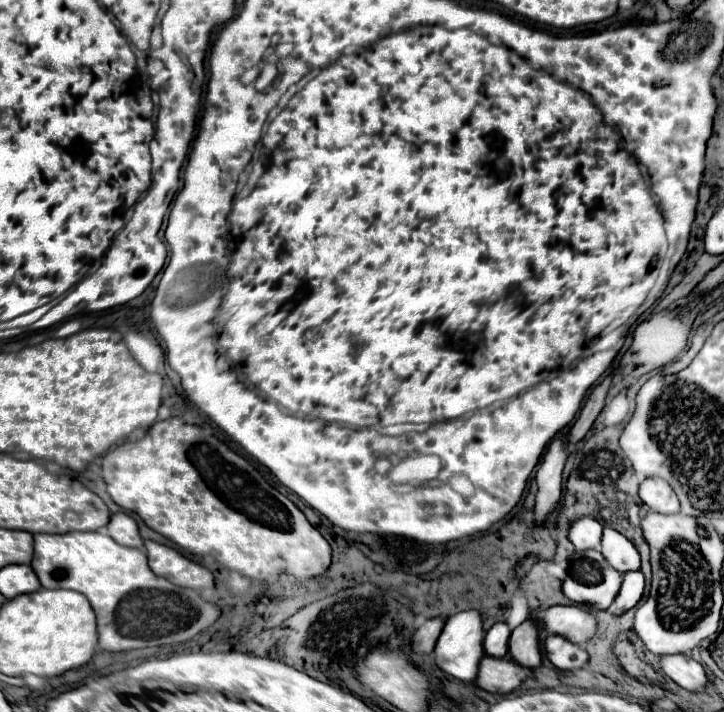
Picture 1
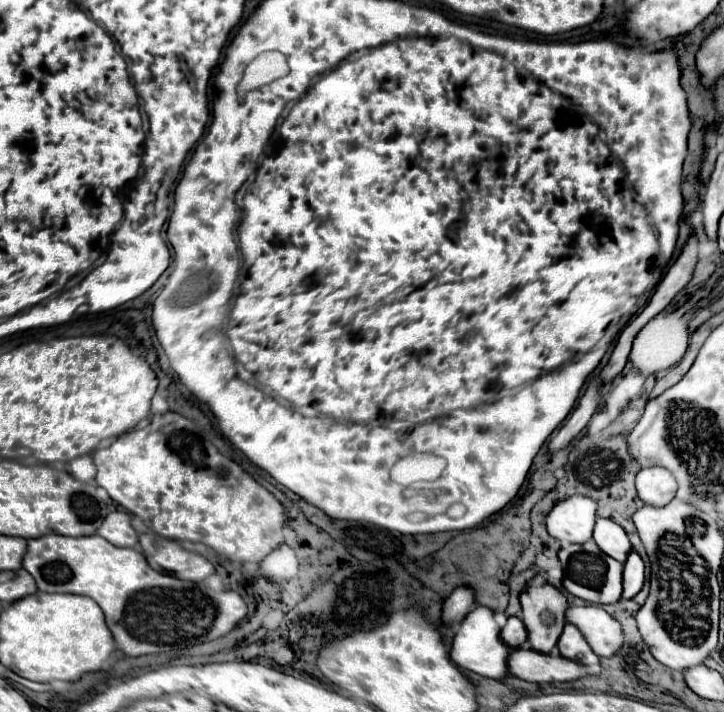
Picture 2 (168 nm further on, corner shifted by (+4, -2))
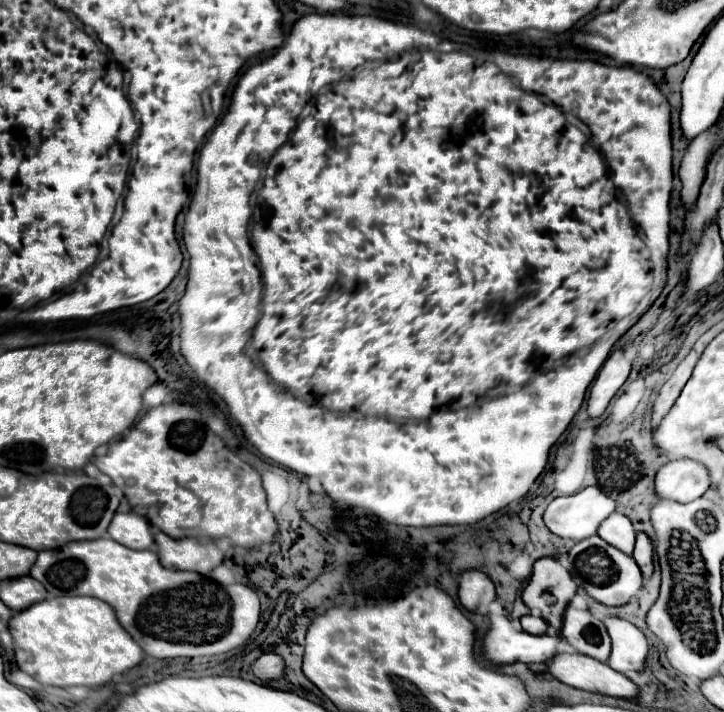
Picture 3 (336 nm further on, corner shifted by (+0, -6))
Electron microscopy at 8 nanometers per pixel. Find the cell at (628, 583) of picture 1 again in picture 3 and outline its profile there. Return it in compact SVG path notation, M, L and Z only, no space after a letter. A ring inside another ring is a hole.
M637 534L633 558L637 566L643 570L643 578L649 578L653 574L653 546L645 534Z

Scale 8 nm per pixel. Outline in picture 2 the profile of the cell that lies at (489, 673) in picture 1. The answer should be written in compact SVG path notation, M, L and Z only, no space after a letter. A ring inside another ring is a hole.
M515 650L511 654L509 674L527 680L527 682L571 682L587 676L583 664L573 662L565 656L541 654L537 650Z

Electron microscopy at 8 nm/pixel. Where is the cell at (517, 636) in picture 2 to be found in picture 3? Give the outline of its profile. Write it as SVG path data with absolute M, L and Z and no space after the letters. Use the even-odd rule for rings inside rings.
M523 616L521 618L521 626L529 634L545 634L547 632L547 624L539 616Z

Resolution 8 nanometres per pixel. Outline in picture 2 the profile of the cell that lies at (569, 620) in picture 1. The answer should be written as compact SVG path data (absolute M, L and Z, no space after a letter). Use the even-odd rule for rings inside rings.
M571 606L565 616L567 622L575 622L583 630L583 636L597 656L611 658L621 650L623 628L601 606Z

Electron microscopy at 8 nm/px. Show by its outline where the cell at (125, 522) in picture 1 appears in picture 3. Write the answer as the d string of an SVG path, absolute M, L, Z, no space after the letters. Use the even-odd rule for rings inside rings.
M133 512L115 514L107 532L115 542L119 542L131 550L153 550L155 548L155 542L151 536L151 526L139 514L133 514Z

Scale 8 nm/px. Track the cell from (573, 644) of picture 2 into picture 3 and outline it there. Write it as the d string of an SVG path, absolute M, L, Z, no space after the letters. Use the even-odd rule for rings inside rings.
M569 604L563 616L561 636L575 648L575 652L591 656L599 662L607 662L611 652L609 634L603 622L589 610L577 610Z

